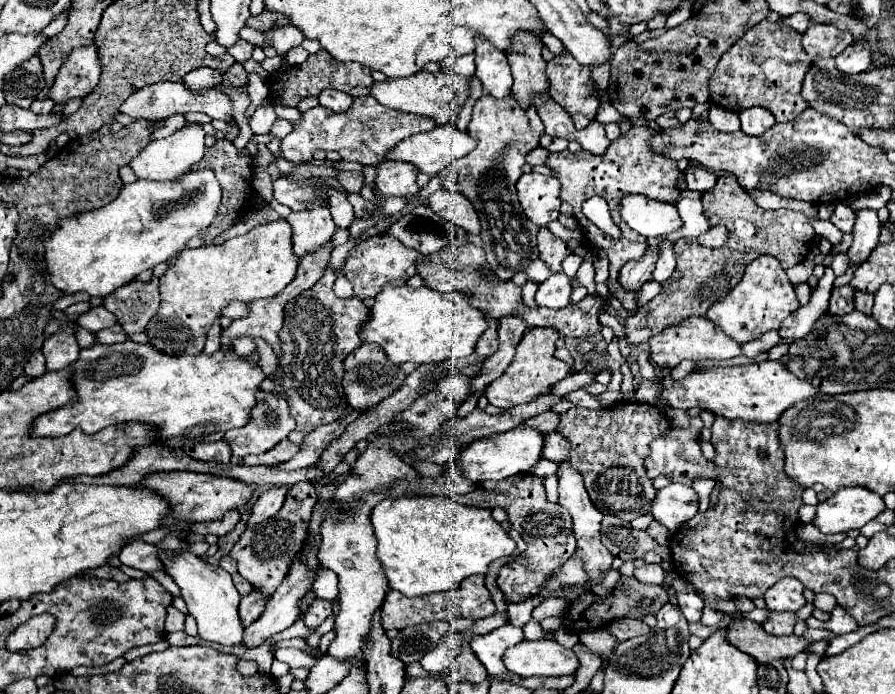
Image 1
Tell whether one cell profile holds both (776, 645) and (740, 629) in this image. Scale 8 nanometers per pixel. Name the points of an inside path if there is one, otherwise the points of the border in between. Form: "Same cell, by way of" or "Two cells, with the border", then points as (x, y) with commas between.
Same cell, by way of (758, 634)

